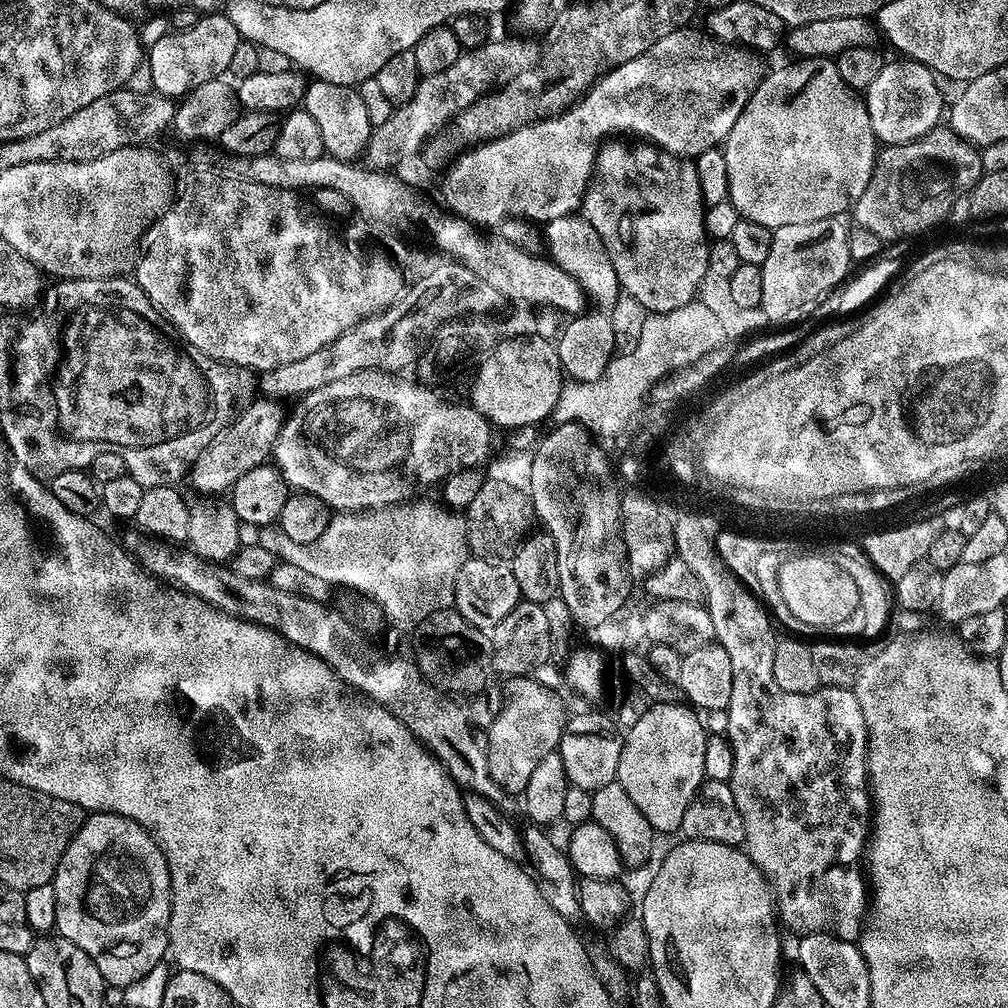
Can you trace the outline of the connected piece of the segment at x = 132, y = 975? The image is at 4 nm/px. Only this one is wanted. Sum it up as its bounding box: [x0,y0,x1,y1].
[51,812,172,989]

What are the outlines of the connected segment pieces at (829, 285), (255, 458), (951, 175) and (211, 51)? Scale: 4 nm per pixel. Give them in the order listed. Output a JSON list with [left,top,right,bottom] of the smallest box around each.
[[759,216,853,326],[190,398,286,497],[854,126,985,242],[146,14,241,98]]

